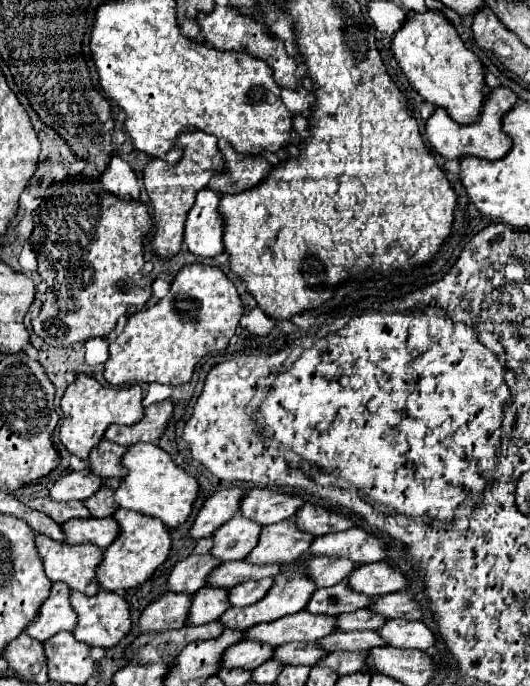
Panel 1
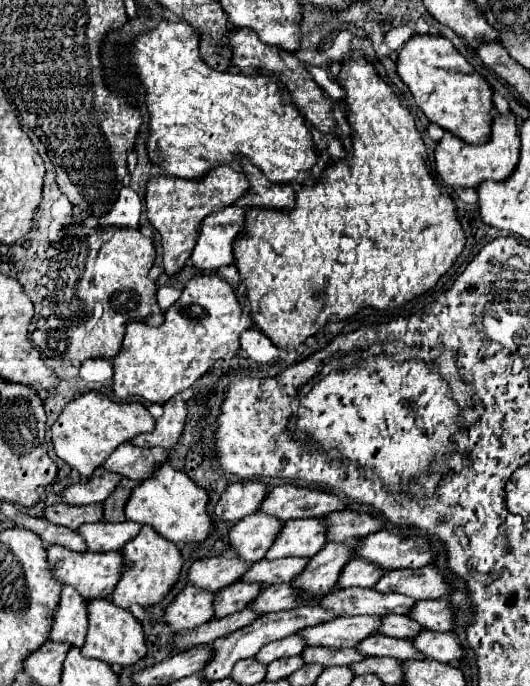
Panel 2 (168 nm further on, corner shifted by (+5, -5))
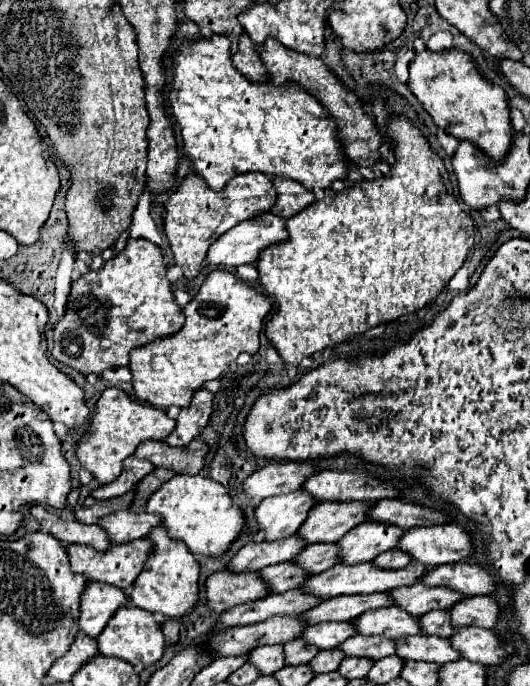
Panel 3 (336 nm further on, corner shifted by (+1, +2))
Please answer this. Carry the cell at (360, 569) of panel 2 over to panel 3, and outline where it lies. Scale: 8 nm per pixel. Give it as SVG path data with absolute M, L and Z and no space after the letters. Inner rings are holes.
M392 548L392 550L388 550L388 552L382 552L382 554L376 556L376 560L374 560L376 566L380 566L380 568L392 568L392 570L396 570L396 568L406 568L410 562L412 562L412 556L406 554L406 552L402 552L400 548Z

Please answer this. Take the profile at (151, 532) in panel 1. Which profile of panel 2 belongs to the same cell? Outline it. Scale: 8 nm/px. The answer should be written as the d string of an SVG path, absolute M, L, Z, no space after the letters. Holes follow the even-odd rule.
M142 525L140 533L132 541L128 541L120 553L122 553L122 577L114 587L112 603L122 609L128 609L132 603L148 607L162 601L162 597L176 583L184 563L180 549L172 541L156 533L152 525Z

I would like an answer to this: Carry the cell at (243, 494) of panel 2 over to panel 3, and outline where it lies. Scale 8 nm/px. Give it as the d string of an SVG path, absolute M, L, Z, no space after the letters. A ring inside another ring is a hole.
M272 462L246 478L244 494L260 502L268 496L296 492L316 472L318 466L314 462Z

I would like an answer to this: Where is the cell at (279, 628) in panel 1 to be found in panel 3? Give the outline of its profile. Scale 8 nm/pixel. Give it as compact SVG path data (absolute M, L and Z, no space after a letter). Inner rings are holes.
M398 606L366 612L364 616L356 618L356 628L360 628L360 634L364 636L380 634L394 640L404 638L404 636L424 634L420 628L420 618L404 612Z

